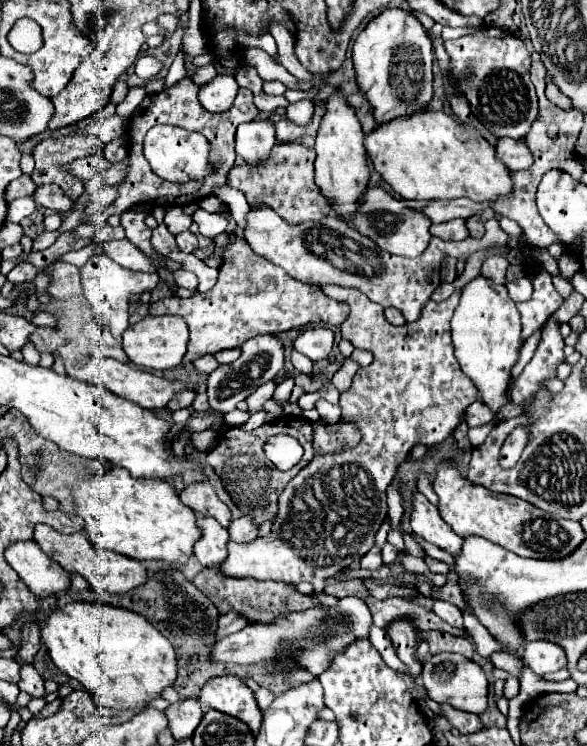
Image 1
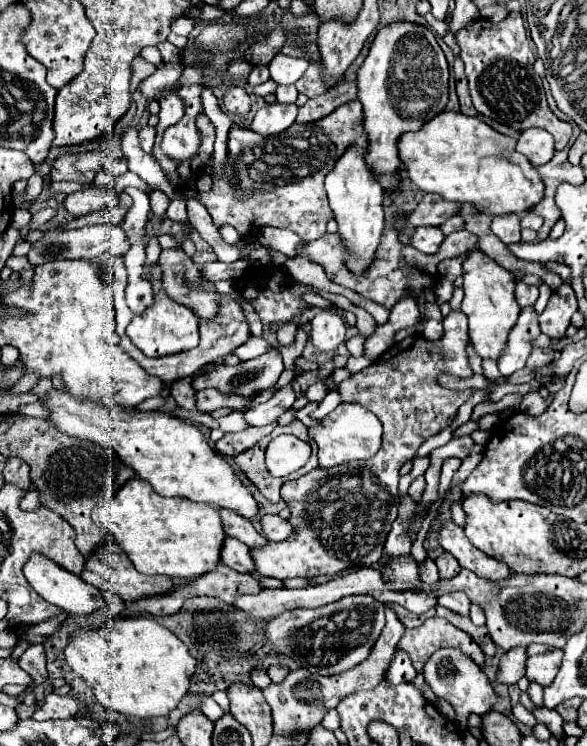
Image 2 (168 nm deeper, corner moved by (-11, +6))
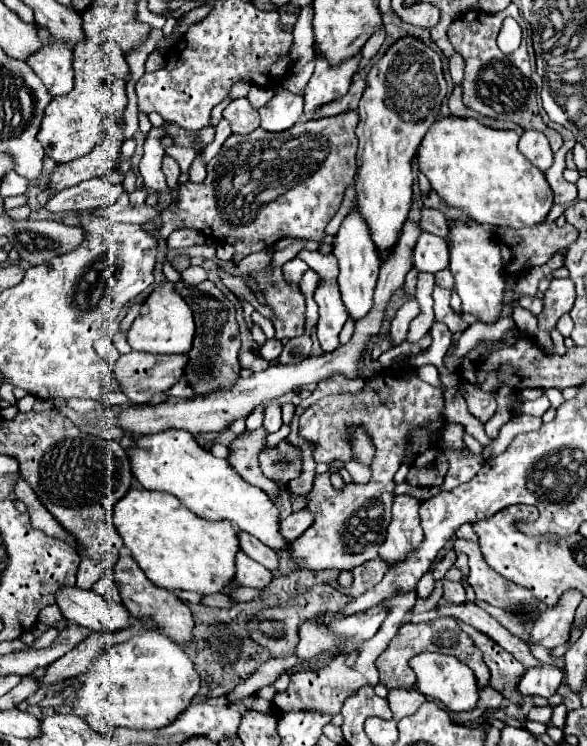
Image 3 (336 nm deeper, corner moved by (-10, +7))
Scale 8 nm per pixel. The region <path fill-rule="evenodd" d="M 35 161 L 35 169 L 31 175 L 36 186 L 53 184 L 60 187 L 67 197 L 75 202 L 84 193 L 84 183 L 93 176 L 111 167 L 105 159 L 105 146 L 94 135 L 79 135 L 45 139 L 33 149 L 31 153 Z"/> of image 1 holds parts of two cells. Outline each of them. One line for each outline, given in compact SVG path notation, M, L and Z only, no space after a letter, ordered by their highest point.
M79 135L57 137L56 139L45 139L41 141L33 149L31 153L35 161L35 169L31 175L32 181L36 186L53 184L60 187L61 191L66 194L67 197L75 202L79 199L80 195L84 193L84 182L82 179L69 173L67 166L72 164L72 161L89 156L105 156L105 146L103 142L94 135Z
M89 156L72 161L72 164L69 164L66 168L69 173L73 173L73 175L86 183L108 167L111 167L111 164L106 161L105 156Z

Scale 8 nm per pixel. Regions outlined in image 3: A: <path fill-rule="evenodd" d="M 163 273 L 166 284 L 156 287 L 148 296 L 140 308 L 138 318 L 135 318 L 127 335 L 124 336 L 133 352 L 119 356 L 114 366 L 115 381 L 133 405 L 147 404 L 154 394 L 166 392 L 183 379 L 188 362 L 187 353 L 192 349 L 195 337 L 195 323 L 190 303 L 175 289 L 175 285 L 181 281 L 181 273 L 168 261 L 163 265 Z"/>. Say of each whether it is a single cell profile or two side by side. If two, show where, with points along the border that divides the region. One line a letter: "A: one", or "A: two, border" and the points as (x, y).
A: two, border (133, 351), (160, 354), (186, 355)

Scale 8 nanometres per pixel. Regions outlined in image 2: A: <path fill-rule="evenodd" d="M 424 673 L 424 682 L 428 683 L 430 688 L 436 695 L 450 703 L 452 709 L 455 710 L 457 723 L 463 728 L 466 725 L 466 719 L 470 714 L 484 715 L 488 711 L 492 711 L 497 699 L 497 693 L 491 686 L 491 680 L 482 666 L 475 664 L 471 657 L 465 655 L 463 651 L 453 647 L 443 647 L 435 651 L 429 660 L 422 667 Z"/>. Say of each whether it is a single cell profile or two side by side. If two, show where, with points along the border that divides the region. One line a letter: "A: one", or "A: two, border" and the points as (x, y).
A: one

